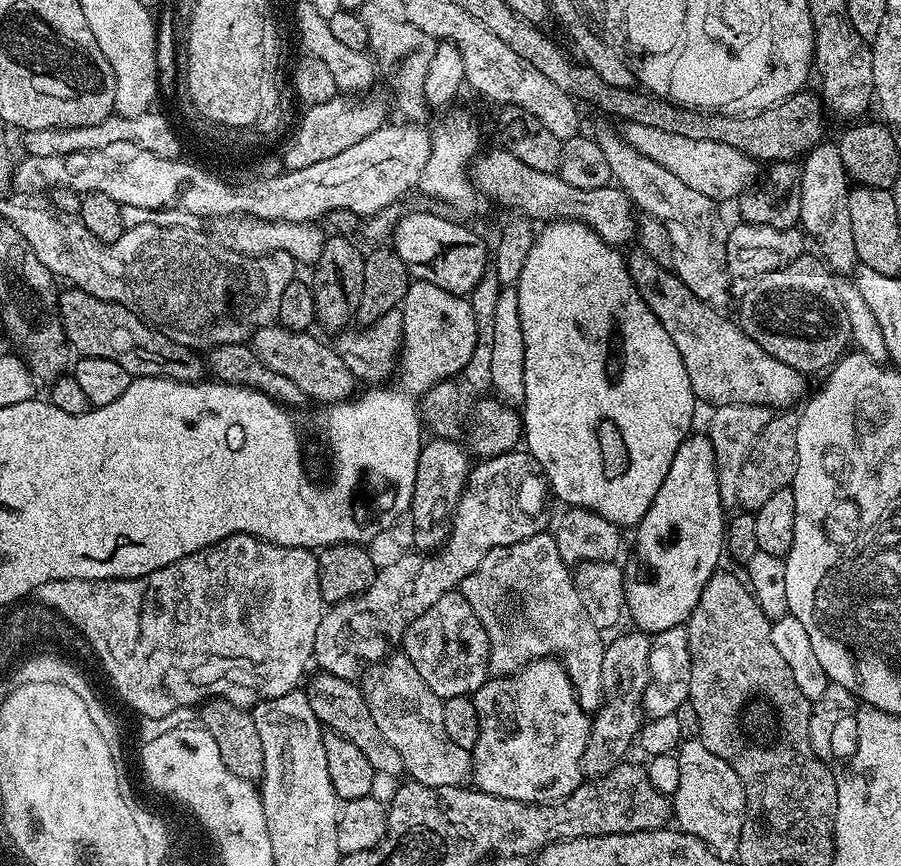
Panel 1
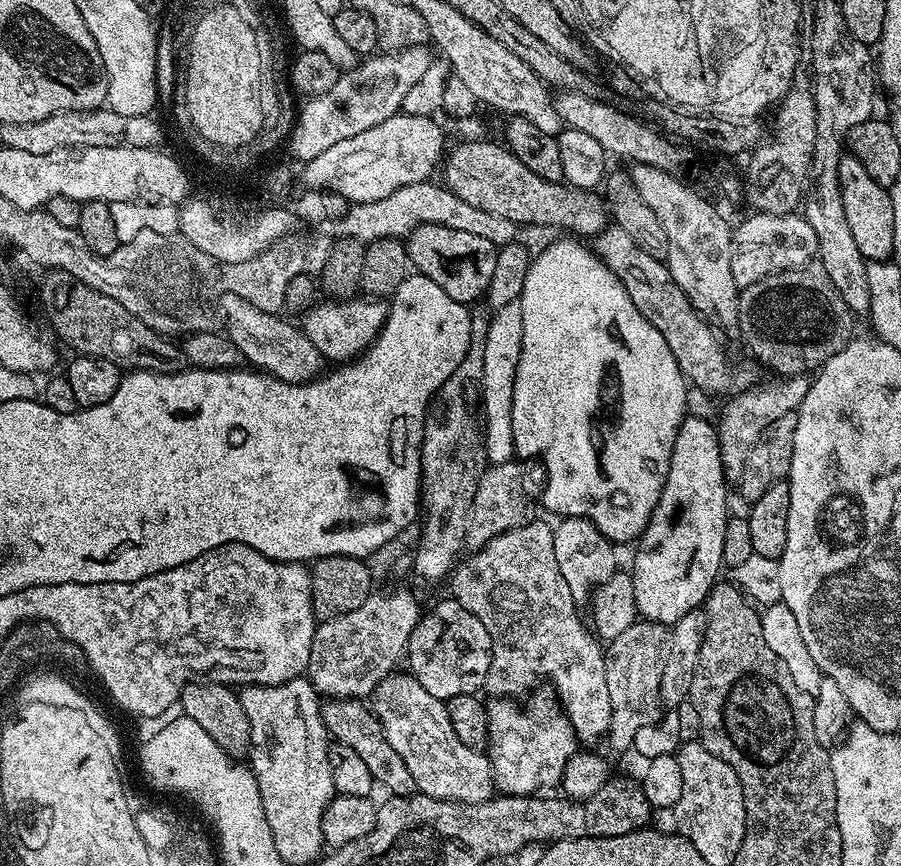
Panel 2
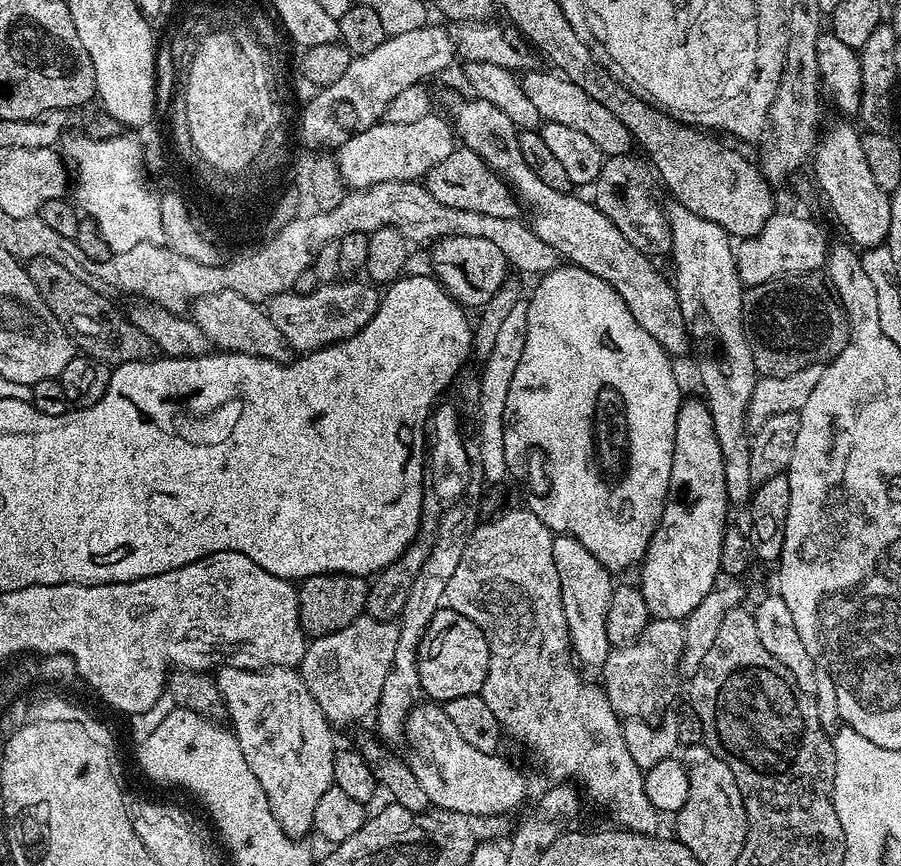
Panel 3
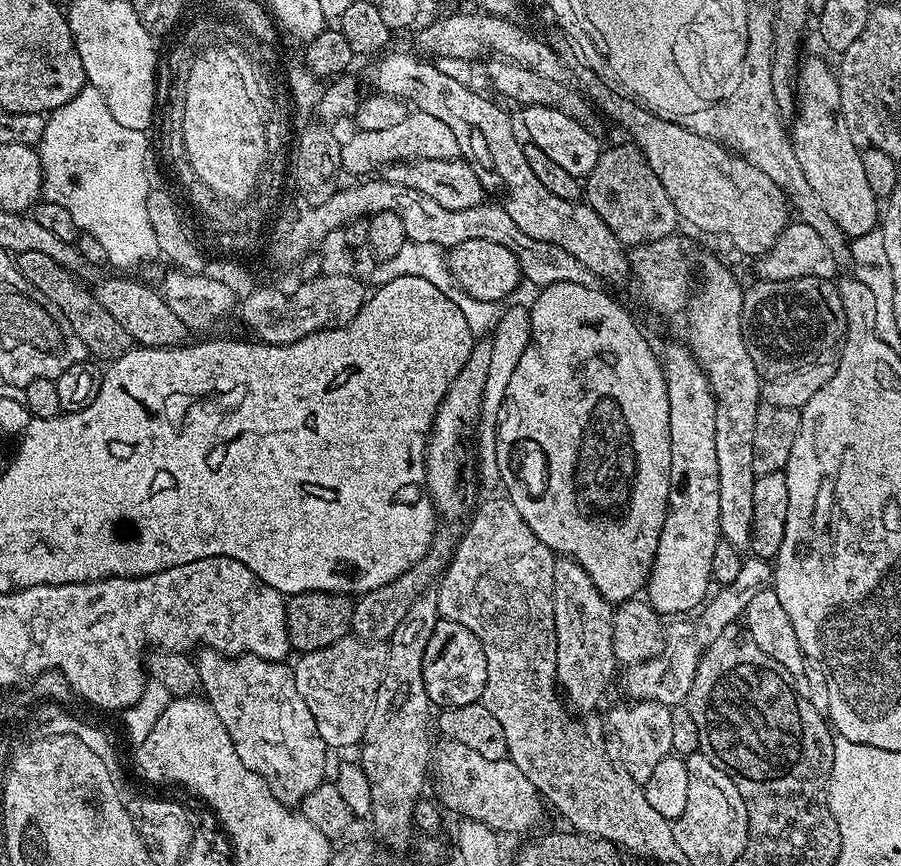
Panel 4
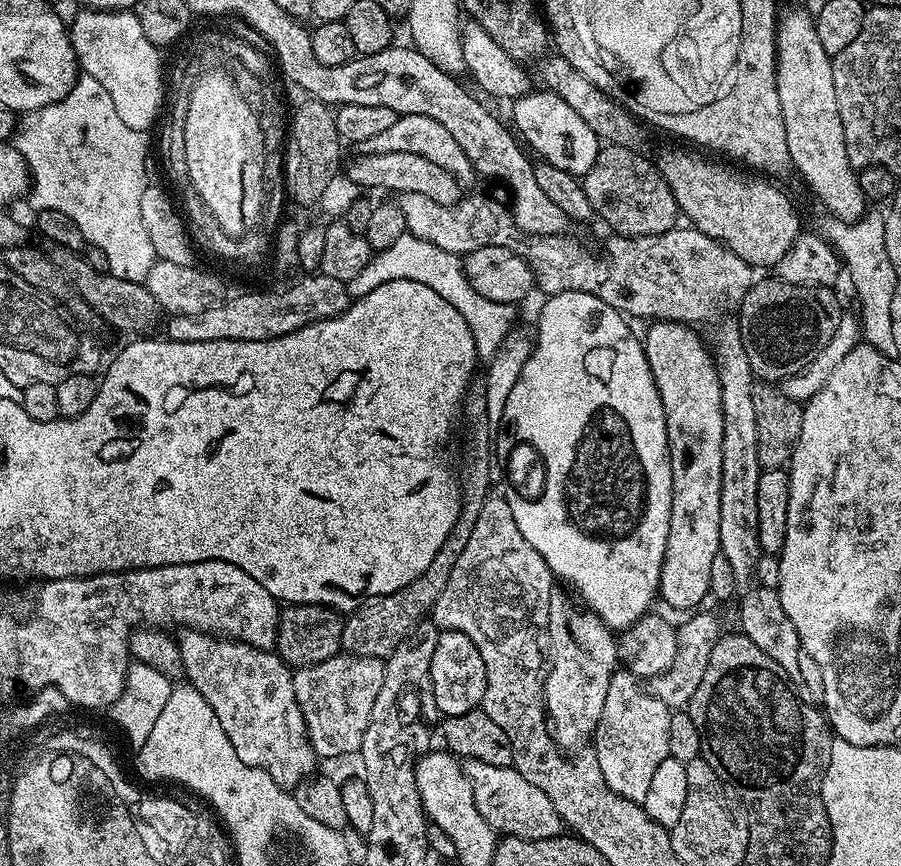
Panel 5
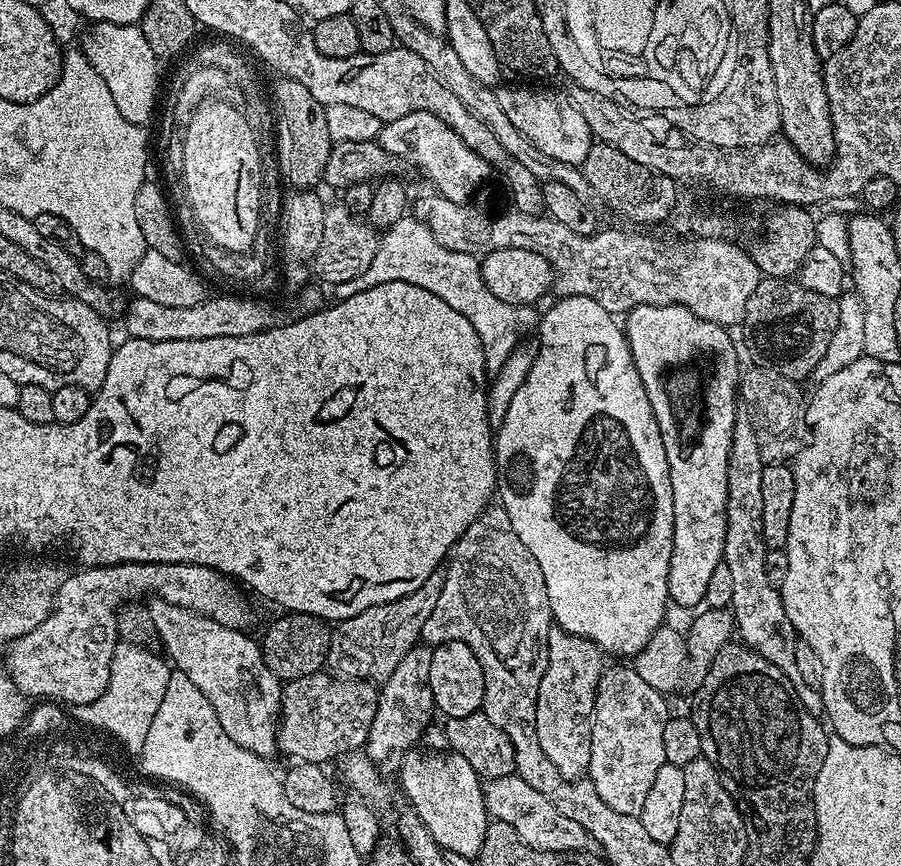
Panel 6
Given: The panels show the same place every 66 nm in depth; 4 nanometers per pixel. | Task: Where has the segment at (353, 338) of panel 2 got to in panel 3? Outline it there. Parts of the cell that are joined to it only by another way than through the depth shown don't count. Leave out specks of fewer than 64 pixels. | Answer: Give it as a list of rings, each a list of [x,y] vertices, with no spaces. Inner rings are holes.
[[[344,278],[339,282],[321,283],[320,287],[305,296],[299,296],[295,290],[283,292],[272,297],[266,311],[274,326],[282,330],[284,341],[290,348],[300,354],[314,352],[328,344],[338,344],[350,338],[362,331],[370,318],[374,318],[380,305],[380,296],[371,283],[363,283],[359,284],[356,278]]]

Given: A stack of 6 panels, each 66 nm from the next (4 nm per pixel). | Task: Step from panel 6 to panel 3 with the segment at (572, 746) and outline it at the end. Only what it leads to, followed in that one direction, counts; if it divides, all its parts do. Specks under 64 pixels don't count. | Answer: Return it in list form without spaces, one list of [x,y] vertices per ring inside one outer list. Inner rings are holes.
[[[553,535],[554,566],[562,586],[562,610],[566,614],[568,636],[572,640],[575,659],[588,668],[603,669],[610,651],[606,638],[606,610],[610,610],[610,598],[614,587],[613,573],[594,558],[573,536]]]

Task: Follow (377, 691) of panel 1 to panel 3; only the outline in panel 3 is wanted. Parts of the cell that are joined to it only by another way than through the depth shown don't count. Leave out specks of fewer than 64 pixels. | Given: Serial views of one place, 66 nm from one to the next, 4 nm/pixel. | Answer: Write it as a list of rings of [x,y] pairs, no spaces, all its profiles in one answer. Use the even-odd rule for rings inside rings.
[[[420,702],[404,724],[403,739],[412,753],[406,756],[414,778],[426,790],[433,809],[475,816],[508,816],[524,800],[524,776],[500,754],[474,750],[462,739],[454,722],[436,702]]]

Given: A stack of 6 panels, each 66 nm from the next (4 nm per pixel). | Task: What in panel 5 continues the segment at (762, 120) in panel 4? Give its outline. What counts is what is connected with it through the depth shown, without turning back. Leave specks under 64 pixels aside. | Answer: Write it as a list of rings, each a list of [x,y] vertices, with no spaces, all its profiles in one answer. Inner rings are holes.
[[[773,15],[761,24],[744,22],[739,25],[740,45],[736,60],[740,63],[740,79],[734,79],[732,88],[722,94],[722,98],[710,102],[710,106],[675,117],[674,135],[709,148],[704,149],[709,153],[721,152],[754,168],[789,171],[792,159],[786,146],[786,126],[782,122],[776,85],[776,22],[777,17]]]

